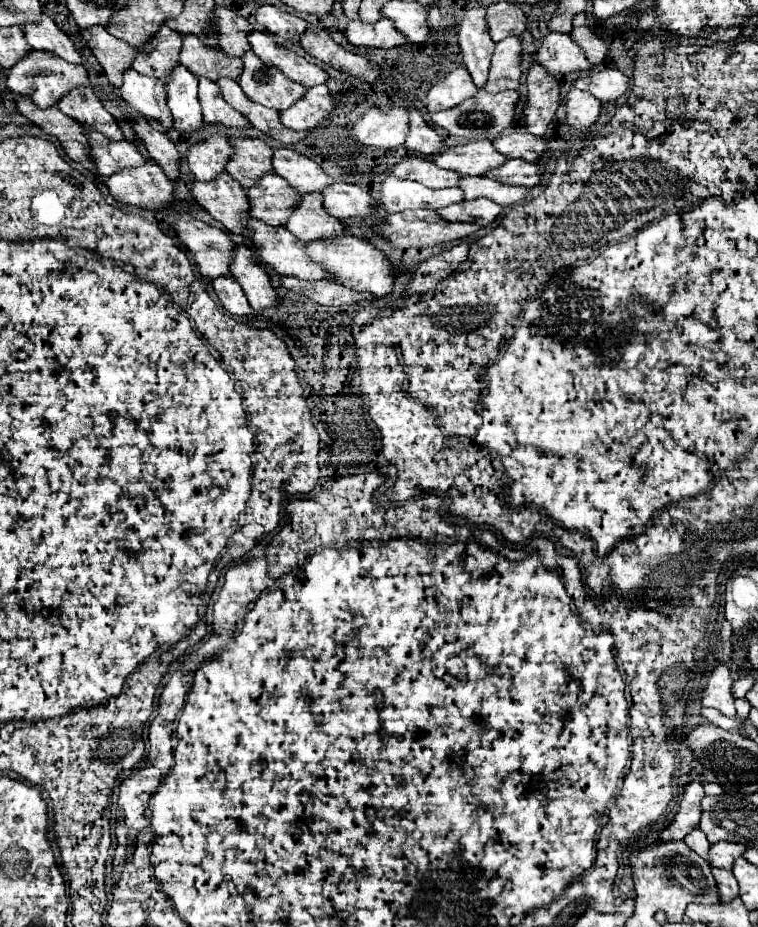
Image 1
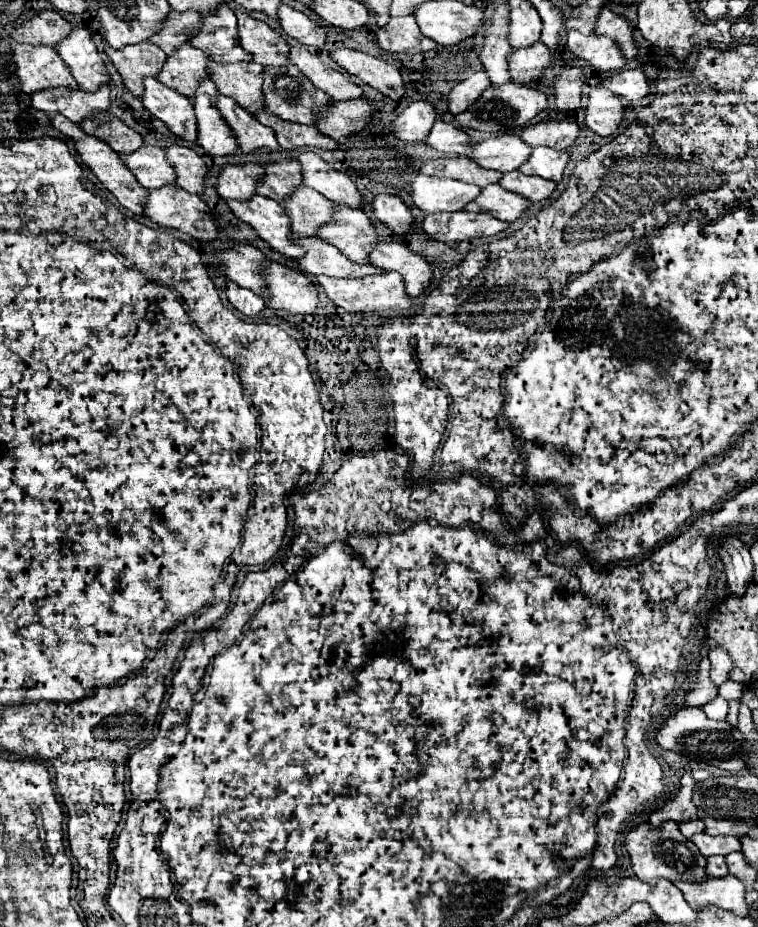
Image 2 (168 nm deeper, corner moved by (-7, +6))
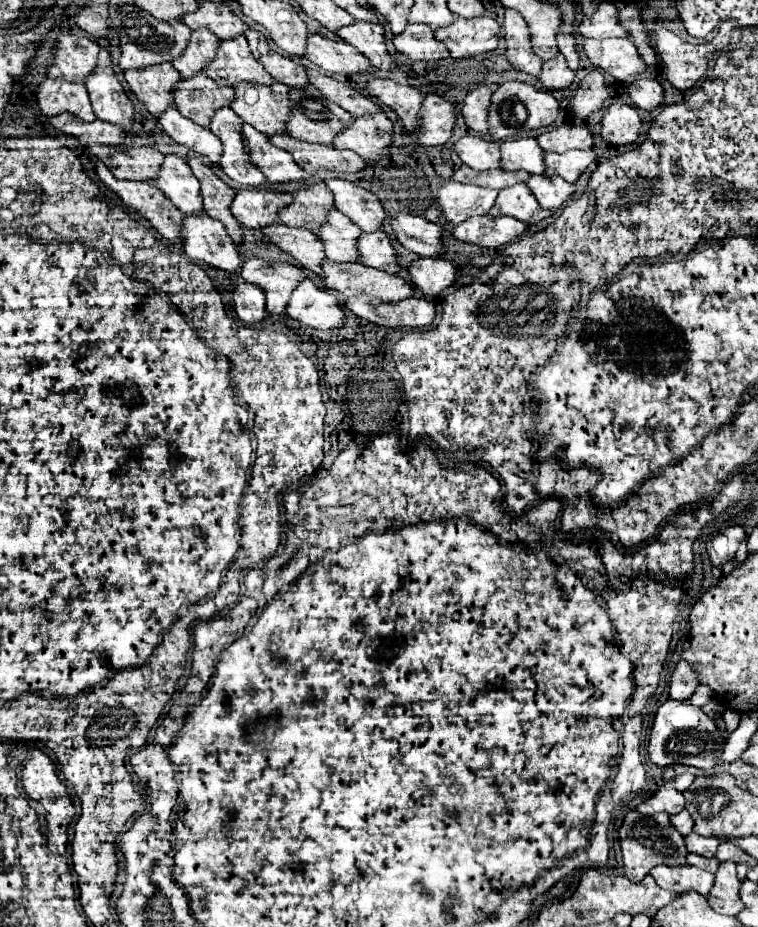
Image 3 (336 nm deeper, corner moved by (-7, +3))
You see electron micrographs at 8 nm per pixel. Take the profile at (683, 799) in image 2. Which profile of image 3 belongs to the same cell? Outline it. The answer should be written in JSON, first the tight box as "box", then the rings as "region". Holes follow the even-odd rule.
{"box":[636,780,684,814],"region":[[[672,780],[664,782],[648,800],[636,806],[636,810],[642,814],[656,814],[656,812],[678,814],[682,808],[684,808],[684,796],[678,790],[674,790]]]}

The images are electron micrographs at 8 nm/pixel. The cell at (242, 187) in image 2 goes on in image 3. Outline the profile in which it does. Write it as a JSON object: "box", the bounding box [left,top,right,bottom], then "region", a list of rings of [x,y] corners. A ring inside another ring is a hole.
{"box":[232,190,292,228],"region":[[[240,190],[232,202],[232,214],[244,228],[264,228],[278,224],[278,212],[290,206],[292,196],[264,190]]]}

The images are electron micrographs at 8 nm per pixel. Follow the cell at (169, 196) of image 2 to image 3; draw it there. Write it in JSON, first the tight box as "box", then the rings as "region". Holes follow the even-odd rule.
{"box":[182,214,242,272],"region":[[[206,214],[186,216],[182,226],[182,238],[184,252],[194,262],[204,262],[226,272],[240,270],[242,260],[222,222],[212,220]]]}

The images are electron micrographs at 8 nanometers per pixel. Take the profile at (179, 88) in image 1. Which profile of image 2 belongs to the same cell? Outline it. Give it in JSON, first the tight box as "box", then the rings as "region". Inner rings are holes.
{"box":[190,79,238,155],"region":[[[200,79],[190,99],[198,123],[196,143],[210,155],[232,155],[238,151],[238,143],[222,115],[214,109],[214,93],[216,85],[210,79]]]}

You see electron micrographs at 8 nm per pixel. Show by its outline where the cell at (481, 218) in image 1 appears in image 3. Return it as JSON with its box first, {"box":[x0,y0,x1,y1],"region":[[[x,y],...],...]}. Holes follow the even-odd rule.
{"box":[490,184,552,222],"region":[[[514,184],[506,190],[500,190],[496,204],[490,210],[490,216],[512,216],[518,218],[522,222],[542,222],[546,218],[552,216],[550,210],[544,210],[538,200],[534,198],[534,194],[530,192],[530,188],[526,188],[526,184]]]}

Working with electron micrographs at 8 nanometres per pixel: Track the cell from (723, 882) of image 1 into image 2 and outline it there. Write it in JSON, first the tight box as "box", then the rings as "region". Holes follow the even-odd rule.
{"box":[706,855,728,877],"region":[[[720,855],[710,857],[708,859],[708,865],[706,865],[706,873],[710,873],[710,877],[726,877],[728,875],[726,859],[720,857]]]}

